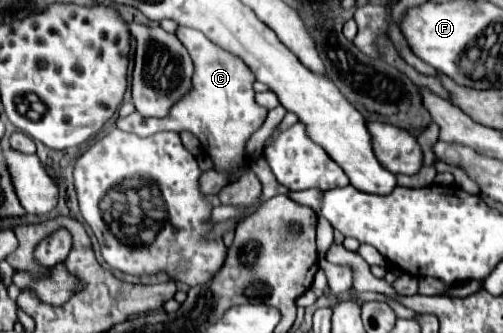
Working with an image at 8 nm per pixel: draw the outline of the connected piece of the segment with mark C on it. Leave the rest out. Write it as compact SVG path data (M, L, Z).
M179 28L177 38L185 44L195 64L191 92L187 92L187 96L179 100L179 104L173 104L171 112L165 118L143 118L139 112L133 112L127 118L119 118L117 128L139 136L151 136L171 128L189 130L199 138L207 156L213 160L213 168L217 172L227 172L227 180L229 184L233 184L235 180L239 180L239 176L243 176L243 172L249 170L249 164L245 164L245 144L267 118L267 108L255 102L255 76L241 58L219 48L197 30Z

